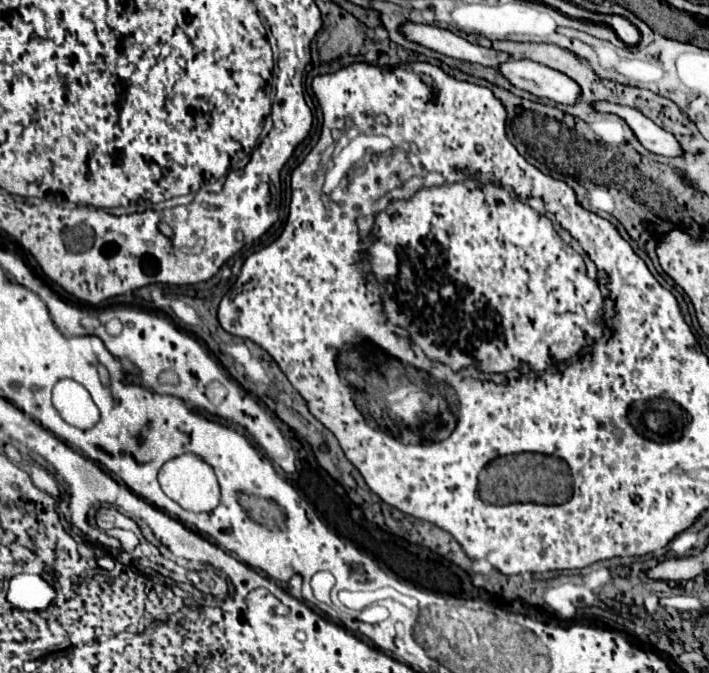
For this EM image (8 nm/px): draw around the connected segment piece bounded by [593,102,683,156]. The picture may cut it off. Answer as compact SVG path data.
M599 102L593 106L597 112L609 112L609 114L621 116L649 152L661 154L661 156L683 156L683 148L681 148L679 140L671 132L657 126L653 120L649 120L647 116L637 112L635 108L617 106L617 104L609 104L609 102Z

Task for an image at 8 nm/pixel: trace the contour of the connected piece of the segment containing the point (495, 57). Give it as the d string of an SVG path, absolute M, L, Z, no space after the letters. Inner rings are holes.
M405 24L403 34L419 42L421 46L427 46L439 54L457 58L457 60L467 60L475 62L481 66L501 66L507 62L511 56L505 52L497 52L493 48L483 48L479 44L471 44L469 40L453 34L451 30L437 28L437 26L427 26L427 24Z

